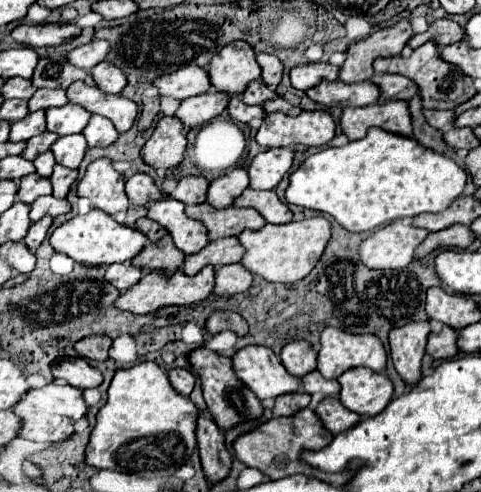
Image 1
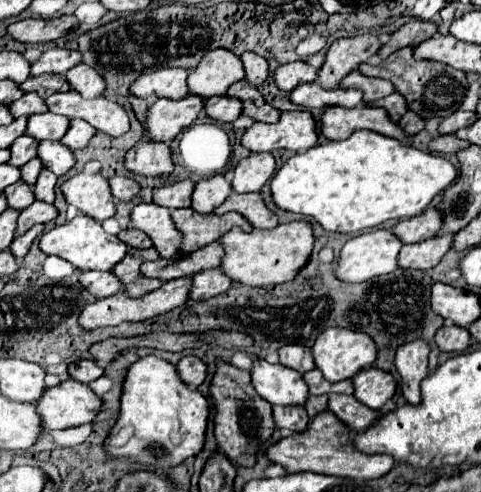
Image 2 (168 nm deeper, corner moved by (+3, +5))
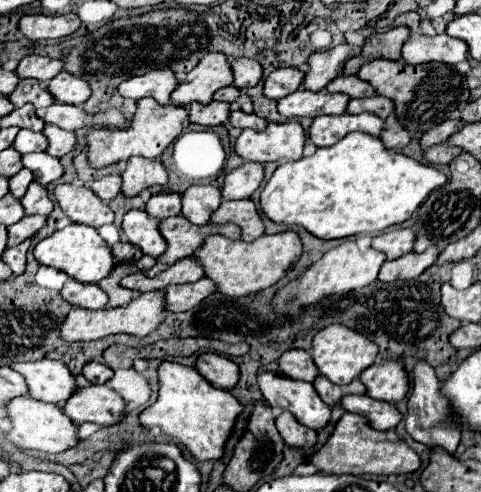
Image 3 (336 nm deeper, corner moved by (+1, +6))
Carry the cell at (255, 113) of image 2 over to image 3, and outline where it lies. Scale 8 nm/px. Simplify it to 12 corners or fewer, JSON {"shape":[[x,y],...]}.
{"shape":[[238,108],[230,114],[230,124],[236,128],[264,130],[268,126],[266,118]]}

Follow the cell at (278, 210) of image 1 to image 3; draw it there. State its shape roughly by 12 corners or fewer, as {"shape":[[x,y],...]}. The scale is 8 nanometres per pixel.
{"shape":[[250,198],[222,202],[210,222],[234,222],[242,240],[264,234],[262,218]]}

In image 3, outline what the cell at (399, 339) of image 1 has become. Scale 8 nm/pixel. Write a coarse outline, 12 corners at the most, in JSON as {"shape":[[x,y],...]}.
{"shape":[[414,366],[406,432],[454,454],[460,430],[450,424],[434,368]]}

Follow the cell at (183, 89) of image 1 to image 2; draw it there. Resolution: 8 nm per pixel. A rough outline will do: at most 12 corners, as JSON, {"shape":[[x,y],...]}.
{"shape":[[182,68],[148,69],[130,85],[140,99],[188,95]]}

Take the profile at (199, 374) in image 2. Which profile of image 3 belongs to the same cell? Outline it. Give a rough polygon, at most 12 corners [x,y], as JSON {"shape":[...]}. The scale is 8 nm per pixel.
{"shape":[[198,356],[196,370],[214,388],[234,388],[240,374],[230,358]]}

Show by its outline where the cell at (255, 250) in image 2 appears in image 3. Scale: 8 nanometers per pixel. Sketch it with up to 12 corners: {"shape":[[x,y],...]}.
{"shape":[[290,230],[254,242],[214,234],[194,252],[226,296],[248,296],[300,260]]}

